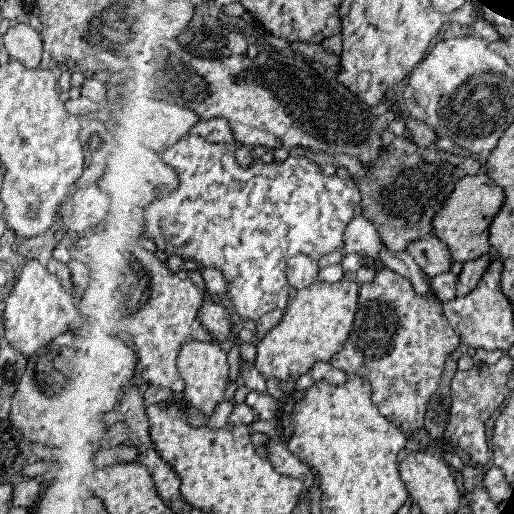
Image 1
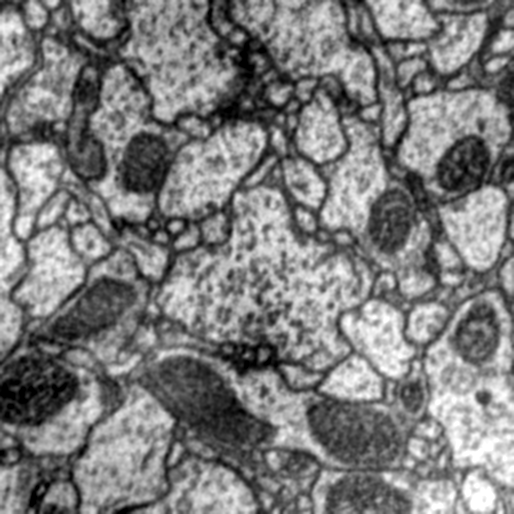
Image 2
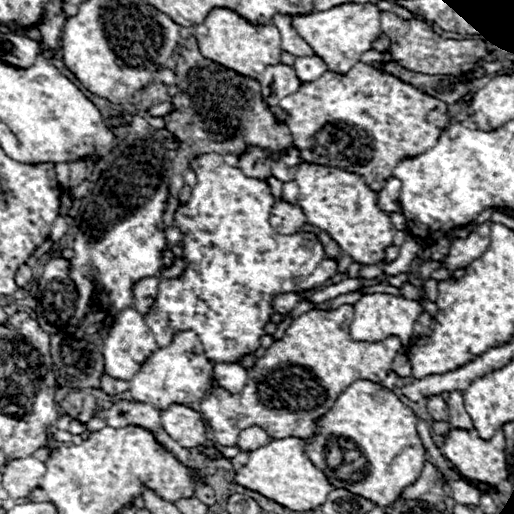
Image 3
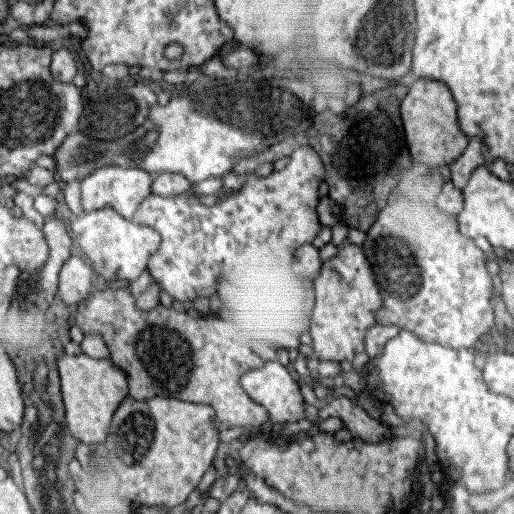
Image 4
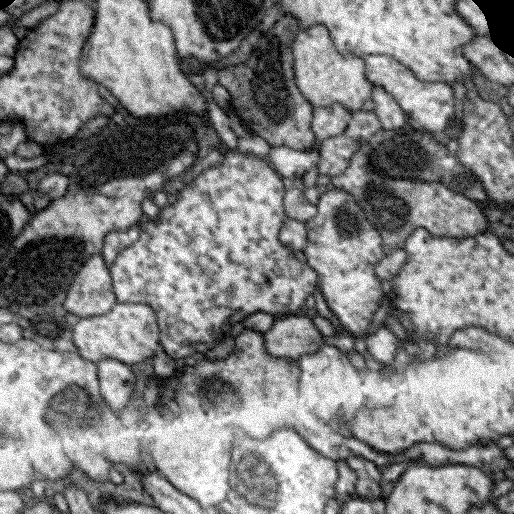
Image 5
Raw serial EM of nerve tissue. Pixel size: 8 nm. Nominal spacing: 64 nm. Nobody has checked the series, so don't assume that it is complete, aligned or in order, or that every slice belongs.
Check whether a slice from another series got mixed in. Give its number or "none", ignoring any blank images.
none

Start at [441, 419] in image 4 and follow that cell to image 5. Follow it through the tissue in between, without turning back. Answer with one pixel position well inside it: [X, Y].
[448, 283]

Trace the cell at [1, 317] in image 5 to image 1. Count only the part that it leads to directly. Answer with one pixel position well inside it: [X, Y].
[93, 89]

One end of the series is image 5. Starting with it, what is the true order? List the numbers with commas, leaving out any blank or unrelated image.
5, 2, 1, 3, 4

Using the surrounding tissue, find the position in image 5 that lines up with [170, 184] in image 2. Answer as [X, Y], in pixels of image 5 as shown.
[351, 216]

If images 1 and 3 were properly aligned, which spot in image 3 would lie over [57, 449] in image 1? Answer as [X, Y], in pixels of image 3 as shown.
[426, 468]

